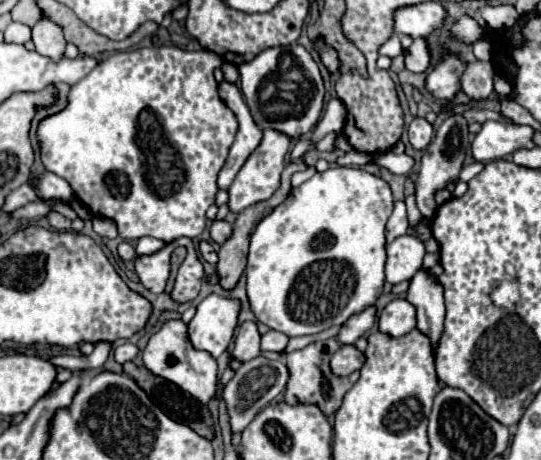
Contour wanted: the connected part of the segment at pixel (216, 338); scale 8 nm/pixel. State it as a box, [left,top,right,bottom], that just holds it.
[187,295,239,357]

